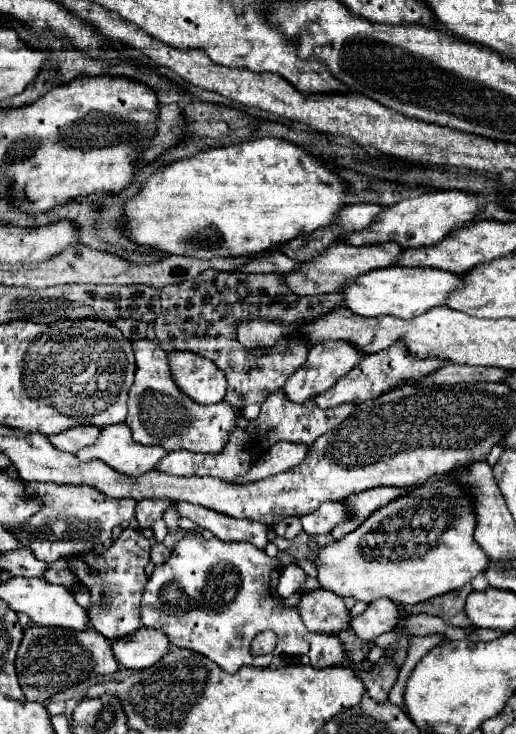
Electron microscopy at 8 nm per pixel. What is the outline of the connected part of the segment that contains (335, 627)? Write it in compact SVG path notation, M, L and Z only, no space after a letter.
M322 588L302 594L298 602L298 612L304 626L318 634L338 634L346 630L350 618L340 596L326 592Z

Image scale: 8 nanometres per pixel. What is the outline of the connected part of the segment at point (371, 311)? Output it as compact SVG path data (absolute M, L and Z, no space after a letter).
M388 266L370 270L350 282L346 282L338 292L342 294L342 304L358 316L372 318L372 316L398 316L398 318L414 318L434 306L446 302L446 296L460 288L460 276L450 272L434 272L434 268L400 268Z

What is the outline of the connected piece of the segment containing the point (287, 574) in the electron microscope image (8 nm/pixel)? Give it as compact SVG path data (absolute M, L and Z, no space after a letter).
M286 566L284 570L282 570L282 576L280 576L280 582L278 582L278 594L282 596L282 598L288 598L288 596L292 596L294 592L298 592L300 590L300 584L304 582L304 578L306 578L306 574L298 568L298 566Z

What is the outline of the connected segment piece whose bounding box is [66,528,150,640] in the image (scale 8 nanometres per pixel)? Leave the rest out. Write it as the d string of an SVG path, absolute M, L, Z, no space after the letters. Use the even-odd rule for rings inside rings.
M124 528L120 538L112 544L112 548L106 548L102 554L88 552L88 554L76 554L66 558L68 568L76 574L78 582L90 592L90 626L98 630L108 640L122 638L130 632L134 632L140 624L140 596L146 586L146 574L144 568L150 562L150 542L142 536L138 528ZM100 600L106 600L106 606L100 604Z

